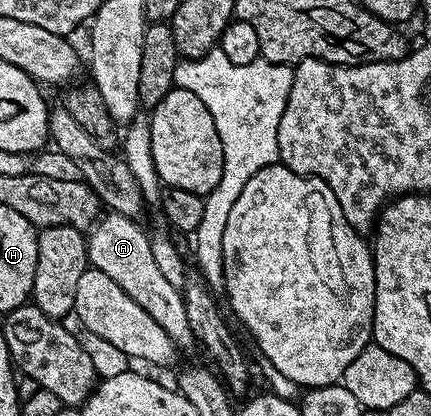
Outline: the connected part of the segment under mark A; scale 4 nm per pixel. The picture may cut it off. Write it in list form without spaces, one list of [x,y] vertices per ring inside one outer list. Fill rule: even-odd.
[[[103,212],[94,222],[86,238],[86,256],[93,268],[104,271],[108,279],[116,279],[120,287],[131,299],[136,299],[160,327],[173,339],[175,346],[195,344],[194,333],[188,323],[188,311],[184,311],[184,299],[181,289],[172,287],[168,279],[164,279],[156,258],[152,255],[150,233],[138,226],[133,217],[125,217],[114,212]]]

